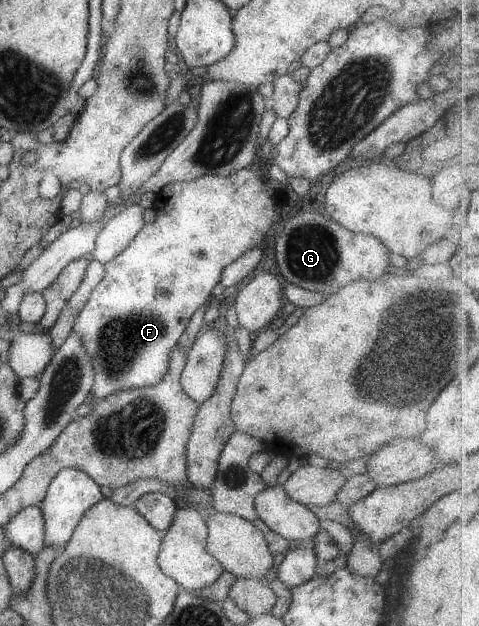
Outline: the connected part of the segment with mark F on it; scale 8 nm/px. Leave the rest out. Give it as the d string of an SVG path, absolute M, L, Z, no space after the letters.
M248 166L225 177L204 175L194 180L172 181L165 184L153 200L152 207L156 211L155 219L152 222L143 223L142 228L136 233L136 236L132 237L132 240L129 241L128 246L120 254L103 263L104 276L92 289L89 299L85 300L80 312L77 312L76 320L73 320L71 328L71 332L74 331L77 335L80 335L85 353L92 360L93 383L89 393L92 401L100 400L114 391L155 385L162 378L167 369L168 351L171 351L171 348L177 344L177 340L182 332L184 332L192 313L200 305L204 305L210 298L210 291L218 284L222 269L231 262L234 262L243 252L258 246L259 242L262 242L266 231L270 228L272 216L274 216L273 204L275 200L272 194L266 192L263 177L256 167Z

